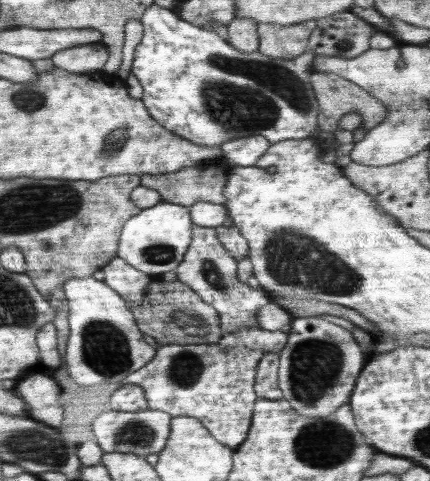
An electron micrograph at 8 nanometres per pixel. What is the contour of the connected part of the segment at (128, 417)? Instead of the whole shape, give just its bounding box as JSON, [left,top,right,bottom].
[92,409,173,457]

